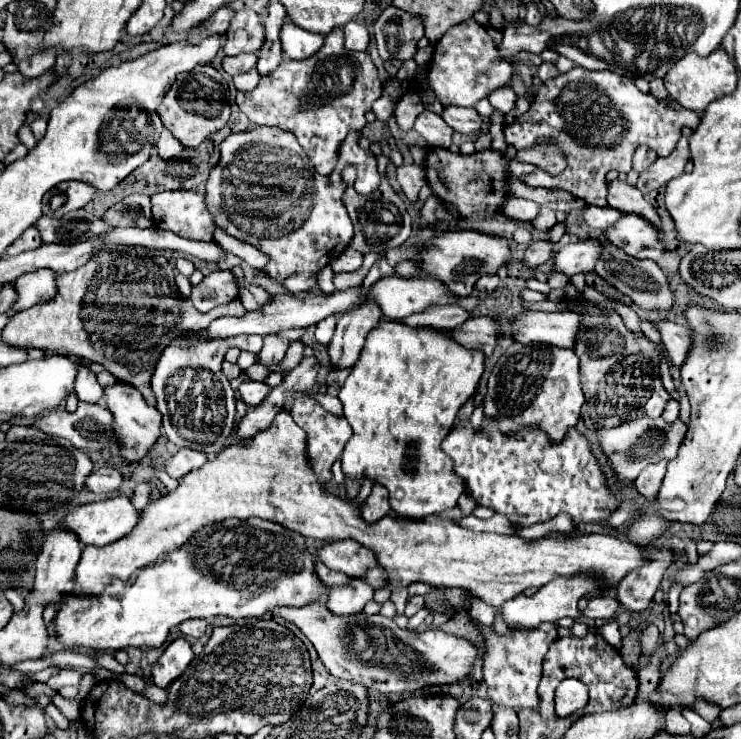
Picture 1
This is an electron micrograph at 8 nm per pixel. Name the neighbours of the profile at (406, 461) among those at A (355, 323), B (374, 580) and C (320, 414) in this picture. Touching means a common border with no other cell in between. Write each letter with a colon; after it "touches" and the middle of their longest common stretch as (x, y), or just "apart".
A: touches (364, 342)
B: apart
C: touches (350, 435)

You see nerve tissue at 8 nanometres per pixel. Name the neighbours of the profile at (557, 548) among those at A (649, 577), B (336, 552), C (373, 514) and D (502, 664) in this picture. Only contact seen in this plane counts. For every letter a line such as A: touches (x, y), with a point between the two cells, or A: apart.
A: touches (633, 570)
B: touches (358, 542)
C: touches (367, 520)
D: touches (501, 635)

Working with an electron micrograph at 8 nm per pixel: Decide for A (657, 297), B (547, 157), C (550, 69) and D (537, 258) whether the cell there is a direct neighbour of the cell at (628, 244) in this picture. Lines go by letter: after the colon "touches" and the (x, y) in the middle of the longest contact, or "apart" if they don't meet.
A: touches (629, 254)
B: apart
C: apart
D: apart

